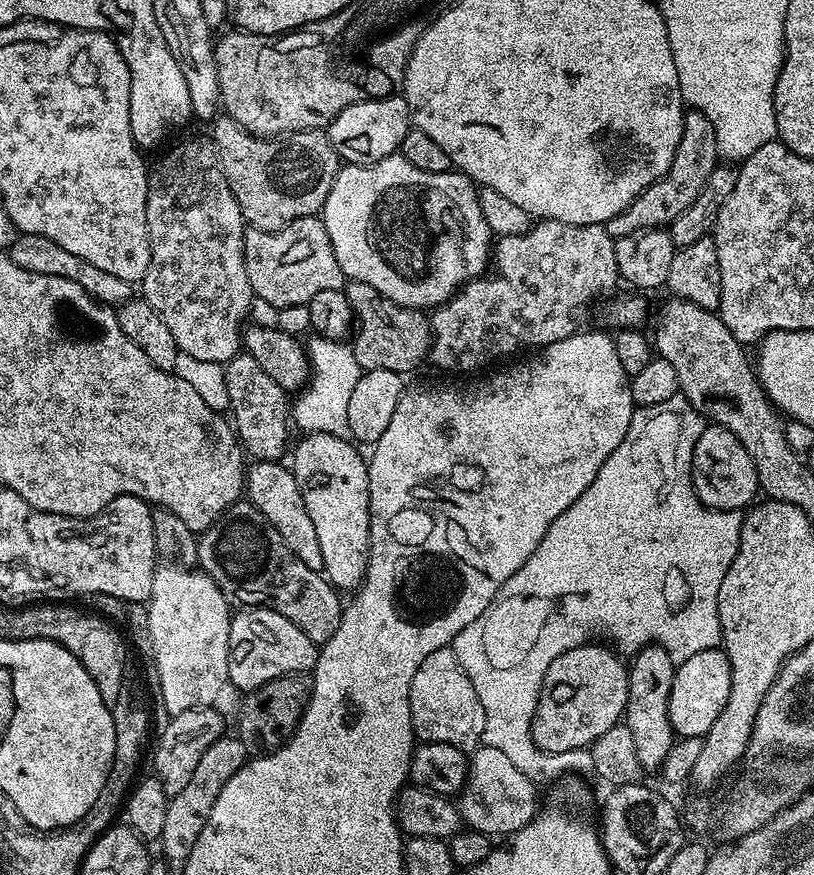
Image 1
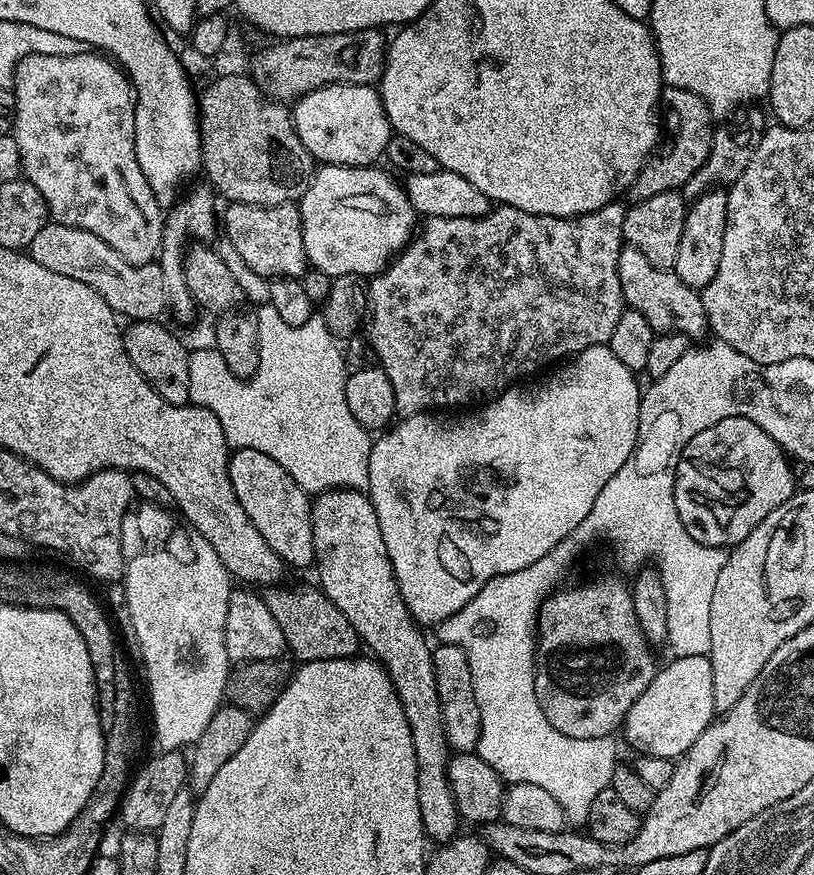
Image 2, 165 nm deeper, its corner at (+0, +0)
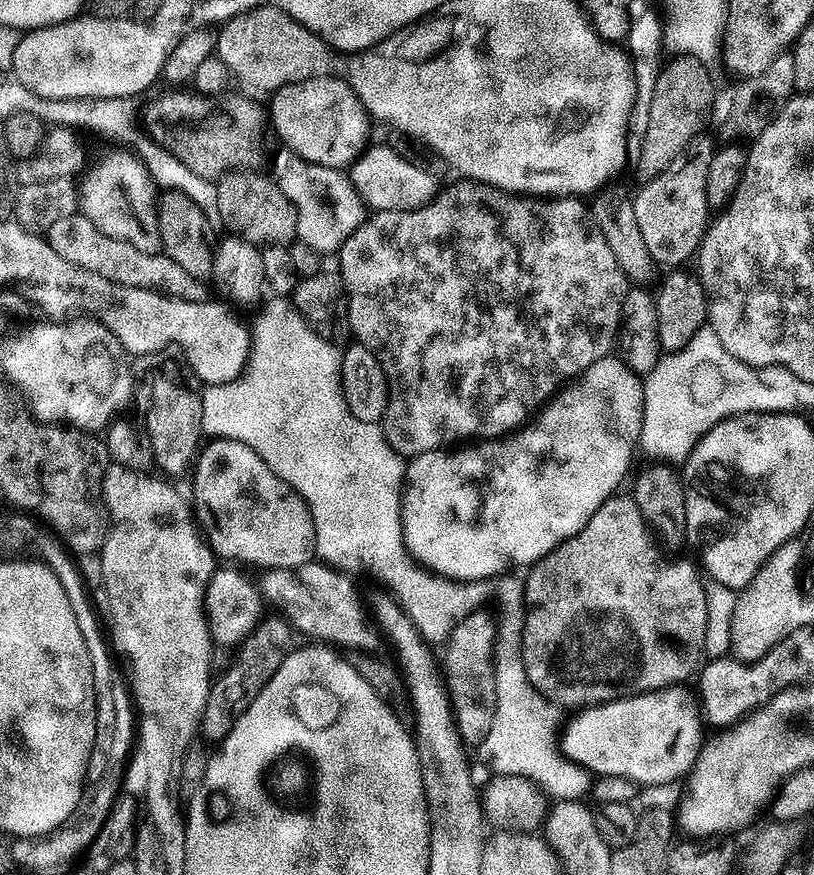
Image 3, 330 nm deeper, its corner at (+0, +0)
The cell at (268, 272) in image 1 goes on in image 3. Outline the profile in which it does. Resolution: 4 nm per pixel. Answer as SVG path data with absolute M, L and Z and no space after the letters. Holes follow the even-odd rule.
M256 170L226 172L215 181L218 194L218 209L223 227L246 242L257 246L291 245L296 236L298 214L276 185L275 179L259 176Z

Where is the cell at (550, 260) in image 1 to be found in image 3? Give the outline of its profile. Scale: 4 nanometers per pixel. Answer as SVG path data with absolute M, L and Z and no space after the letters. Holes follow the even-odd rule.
M460 178L457 181L449 188L441 187L436 197L421 208L373 211L360 223L358 230L346 238L338 253L338 271L344 283L346 304L348 300L348 326L351 335L364 344L374 358L378 358L386 374L388 401L382 427L386 442L390 442L392 449L402 458L444 450L473 438L499 438L517 431L541 405L556 395L561 386L575 380L581 372L615 349L622 302L630 287L628 277L618 266L610 246L606 246L606 238L602 238L602 230L592 219L589 205L583 199L575 196L522 196L477 180Z

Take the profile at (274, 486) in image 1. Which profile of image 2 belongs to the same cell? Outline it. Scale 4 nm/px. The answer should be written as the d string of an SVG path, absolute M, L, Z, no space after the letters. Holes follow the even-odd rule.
M235 449L228 458L228 473L230 474L230 486L242 510L246 510L250 522L254 522L258 534L266 538L268 545L278 553L285 565L292 567L293 564L296 568L304 568L308 564L309 567L316 559L314 530L312 529L312 500L309 493L304 492L302 486L298 486L298 482L294 482L294 478L290 478L290 474L286 474L282 466L278 466L274 458L262 454L262 450Z

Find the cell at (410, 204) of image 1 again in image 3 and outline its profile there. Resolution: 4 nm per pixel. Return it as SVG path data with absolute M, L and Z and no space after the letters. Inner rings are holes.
M280 150L276 156L276 185L290 198L294 210L298 214L296 236L299 243L314 246L322 254L339 253L340 247L358 230L358 226L366 218L366 205L351 179L339 168L327 168L311 164L298 154Z

